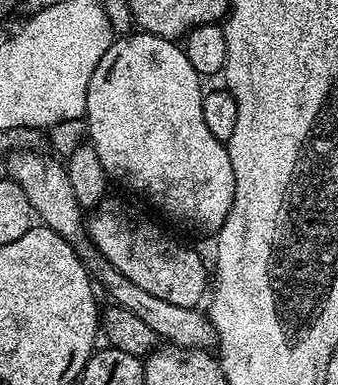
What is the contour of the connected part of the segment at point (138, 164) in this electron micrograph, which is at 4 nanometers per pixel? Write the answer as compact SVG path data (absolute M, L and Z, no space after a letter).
M134 31L131 37L111 40L108 51L96 63L86 88L85 128L107 178L123 181L150 205L182 225L195 225L210 235L217 234L232 211L236 175L232 175L230 150L204 123L203 78L188 63L185 48L177 40Z

